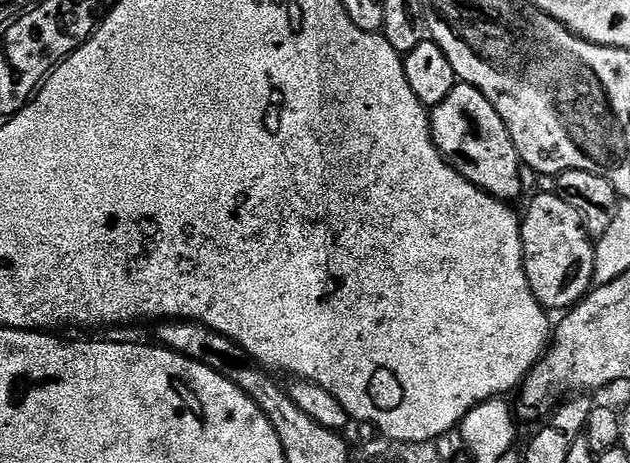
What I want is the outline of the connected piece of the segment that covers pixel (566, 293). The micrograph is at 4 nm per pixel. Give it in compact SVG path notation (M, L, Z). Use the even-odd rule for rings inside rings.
M555 194L533 195L522 224L522 259L536 300L548 312L569 311L590 293L594 281L595 243L586 235L583 218L574 218L576 208Z

